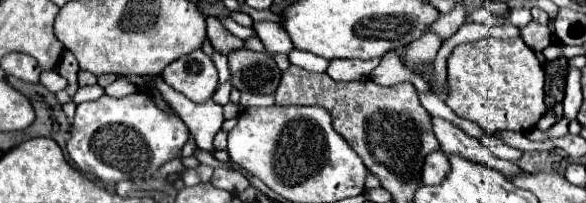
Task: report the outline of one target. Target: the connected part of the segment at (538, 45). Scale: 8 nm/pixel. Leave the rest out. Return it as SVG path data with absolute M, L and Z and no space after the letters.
M531 21L529 25L525 25L525 27L521 29L521 39L523 39L533 51L543 51L543 49L551 43L549 27L543 27L543 25Z

